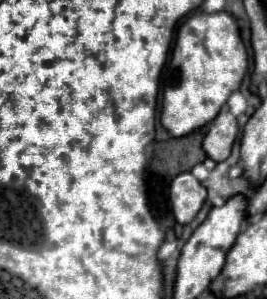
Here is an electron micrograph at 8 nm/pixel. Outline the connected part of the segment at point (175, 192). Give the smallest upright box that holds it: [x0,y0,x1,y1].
[169,172,207,224]

